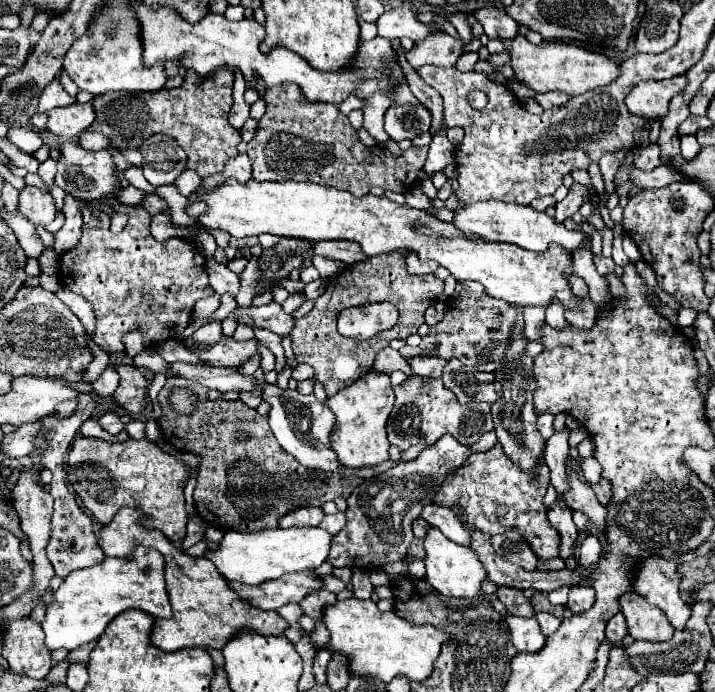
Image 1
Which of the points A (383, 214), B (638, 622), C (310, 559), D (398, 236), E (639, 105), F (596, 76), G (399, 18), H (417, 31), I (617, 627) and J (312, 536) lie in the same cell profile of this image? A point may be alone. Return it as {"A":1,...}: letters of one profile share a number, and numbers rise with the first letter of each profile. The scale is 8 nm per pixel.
{"A":1,"B":2,"C":3,"D":1,"E":4,"F":5,"G":6,"H":6,"I":7,"J":3}

